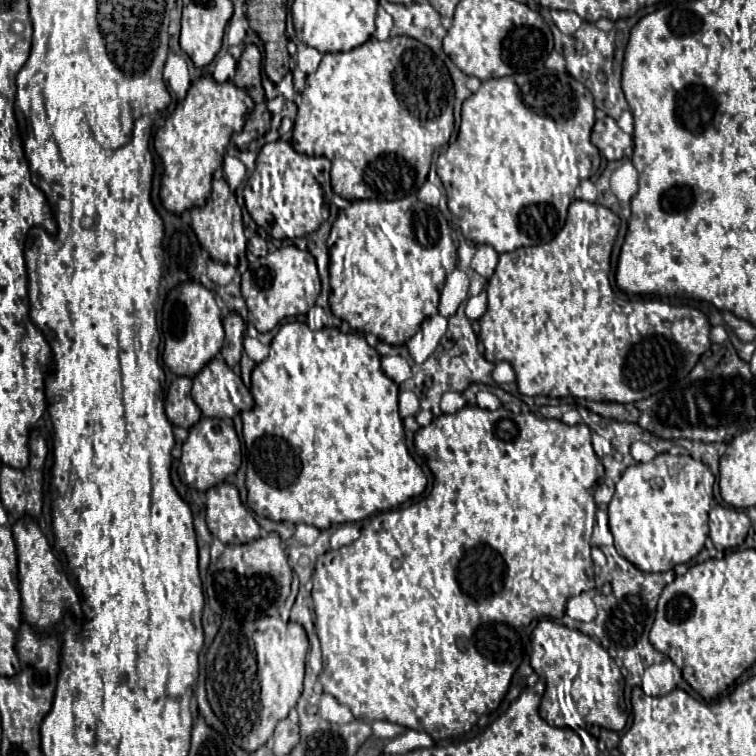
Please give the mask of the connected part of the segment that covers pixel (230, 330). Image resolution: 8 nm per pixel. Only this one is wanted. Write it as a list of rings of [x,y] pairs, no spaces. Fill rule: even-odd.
[[[229,313],[223,319],[225,325],[225,343],[221,349],[221,357],[225,359],[225,363],[229,363],[229,367],[233,367],[235,363],[239,363],[241,353],[243,353],[243,337],[245,337],[245,321],[241,319],[239,313]]]

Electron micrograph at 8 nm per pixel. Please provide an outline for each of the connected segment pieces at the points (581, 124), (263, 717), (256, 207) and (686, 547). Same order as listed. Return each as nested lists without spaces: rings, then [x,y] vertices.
[[[539,69],[533,73],[523,73],[523,75],[509,75],[509,77],[499,77],[499,79],[489,79],[485,81],[477,93],[473,93],[465,103],[463,103],[463,119],[461,119],[461,127],[459,127],[459,135],[457,135],[457,147],[455,143],[449,143],[445,151],[455,149],[445,153],[441,159],[437,159],[437,175],[441,177],[445,193],[447,193],[447,203],[451,213],[457,217],[457,225],[463,231],[463,237],[473,241],[473,243],[485,243],[491,245],[497,253],[507,253],[507,251],[515,251],[519,247],[525,245],[541,245],[541,243],[549,243],[565,225],[567,219],[567,207],[573,201],[573,193],[577,189],[577,185],[582,180],[591,176],[591,168],[593,161],[597,163],[599,159],[599,151],[597,147],[591,143],[591,129],[595,123],[595,103],[593,103],[593,95],[589,89],[581,87],[581,83],[577,83],[571,75],[563,75],[557,77],[555,71],[551,69]]]
[[[261,617],[251,623],[223,619],[217,637],[207,649],[207,699],[215,715],[225,723],[229,735],[239,747],[247,751],[255,751],[257,747],[261,747],[273,735],[275,725],[287,717],[291,707],[295,707],[303,691],[307,653],[309,653],[307,633],[299,623],[293,621],[285,623],[281,617]]]
[[[273,141],[261,147],[257,169],[243,189],[245,207],[253,221],[263,227],[273,239],[295,239],[313,233],[329,217],[329,169],[327,157],[298,153],[287,141]]]
[[[661,453],[661,455],[657,455],[657,457],[655,457],[653,461],[649,461],[649,463],[631,465],[631,467],[621,475],[621,479],[617,481],[617,485],[615,485],[615,495],[613,495],[611,503],[609,503],[609,529],[611,529],[613,537],[615,537],[615,547],[617,547],[617,551],[621,551],[621,557],[629,559],[637,569],[641,569],[641,571],[645,571],[645,573],[647,573],[647,571],[665,573],[665,571],[671,571],[671,563],[675,563],[675,565],[677,565],[677,563],[687,563],[689,559],[697,557],[699,551],[701,551],[703,545],[705,545],[707,535],[709,535],[707,513],[709,513],[709,509],[712,508],[714,483],[715,476],[709,471],[709,467],[707,467],[705,463],[701,463],[701,461],[695,461],[691,455],[669,455],[669,453]]]

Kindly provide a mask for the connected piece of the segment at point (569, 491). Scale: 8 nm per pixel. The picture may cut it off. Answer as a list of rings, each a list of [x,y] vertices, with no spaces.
[[[467,405],[451,415],[439,415],[431,421],[431,425],[427,427],[421,427],[417,433],[415,433],[415,449],[421,457],[425,457],[429,469],[433,471],[433,477],[435,477],[435,485],[433,485],[433,491],[429,497],[417,501],[415,505],[411,507],[405,507],[405,509],[395,509],[395,511],[384,511],[377,513],[367,527],[361,529],[361,537],[357,541],[353,541],[351,545],[345,545],[341,549],[331,549],[327,551],[323,556],[318,558],[315,570],[312,576],[313,591],[311,591],[311,597],[313,597],[313,613],[315,613],[315,627],[317,627],[317,637],[321,641],[321,653],[323,653],[323,675],[321,675],[321,683],[323,683],[323,691],[325,693],[331,693],[339,703],[347,705],[353,715],[357,719],[363,719],[363,721],[391,721],[391,723],[397,723],[397,725],[403,725],[407,729],[415,729],[415,731],[425,731],[429,733],[435,741],[441,741],[445,737],[453,737],[453,735],[461,735],[461,733],[467,733],[471,731],[471,727],[479,721],[481,715],[485,713],[493,713],[497,711],[503,695],[507,693],[507,687],[509,687],[509,681],[515,673],[515,669],[519,667],[521,663],[521,633],[527,629],[527,625],[533,621],[533,619],[539,619],[539,617],[551,617],[551,619],[559,620],[565,615],[565,603],[569,597],[573,595],[579,595],[583,591],[589,591],[596,587],[595,581],[593,581],[593,562],[591,559],[591,545],[590,538],[593,533],[593,528],[596,523],[595,513],[597,506],[594,500],[595,486],[597,486],[600,478],[604,477],[604,467],[600,459],[597,459],[593,447],[591,447],[591,431],[587,425],[565,425],[563,421],[559,419],[543,419],[543,417],[535,417],[533,413],[513,413],[509,409],[505,409],[503,405],[495,411],[489,411],[489,409],[481,409],[477,405]]]

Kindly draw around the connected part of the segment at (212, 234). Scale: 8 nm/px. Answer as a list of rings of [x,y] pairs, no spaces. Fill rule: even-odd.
[[[217,171],[213,177],[213,191],[211,197],[203,207],[191,209],[191,225],[199,239],[199,243],[207,249],[207,253],[221,261],[221,263],[233,263],[239,261],[239,253],[245,251],[245,235],[243,235],[243,217],[241,209],[237,205],[235,195],[231,193],[227,181],[223,179],[223,173]]]

